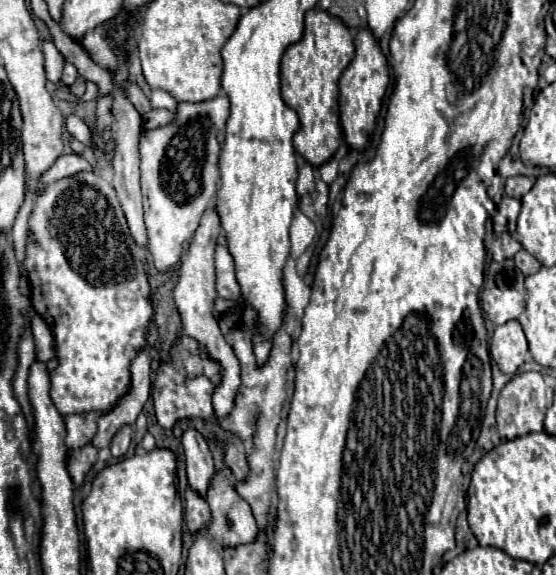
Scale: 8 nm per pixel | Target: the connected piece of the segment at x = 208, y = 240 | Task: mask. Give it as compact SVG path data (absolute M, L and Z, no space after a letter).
M209 207L203 211L201 223L195 231L195 235L191 237L191 245L187 249L187 253L181 257L181 265L179 265L179 277L177 277L177 285L173 289L173 297L181 315L181 323L183 323L183 333L189 337L195 337L199 343L205 345L207 355L217 359L221 363L223 369L223 379L217 385L215 393L213 393L213 407L215 407L215 415L217 417L225 417L235 401L235 393L241 385L241 369L239 369L239 361L233 355L233 349L225 343L219 325L213 317L213 299L217 297L215 293L215 263L213 263L213 255L215 255L215 247L217 247L217 237L221 233L221 221L219 221L219 213L215 207Z

